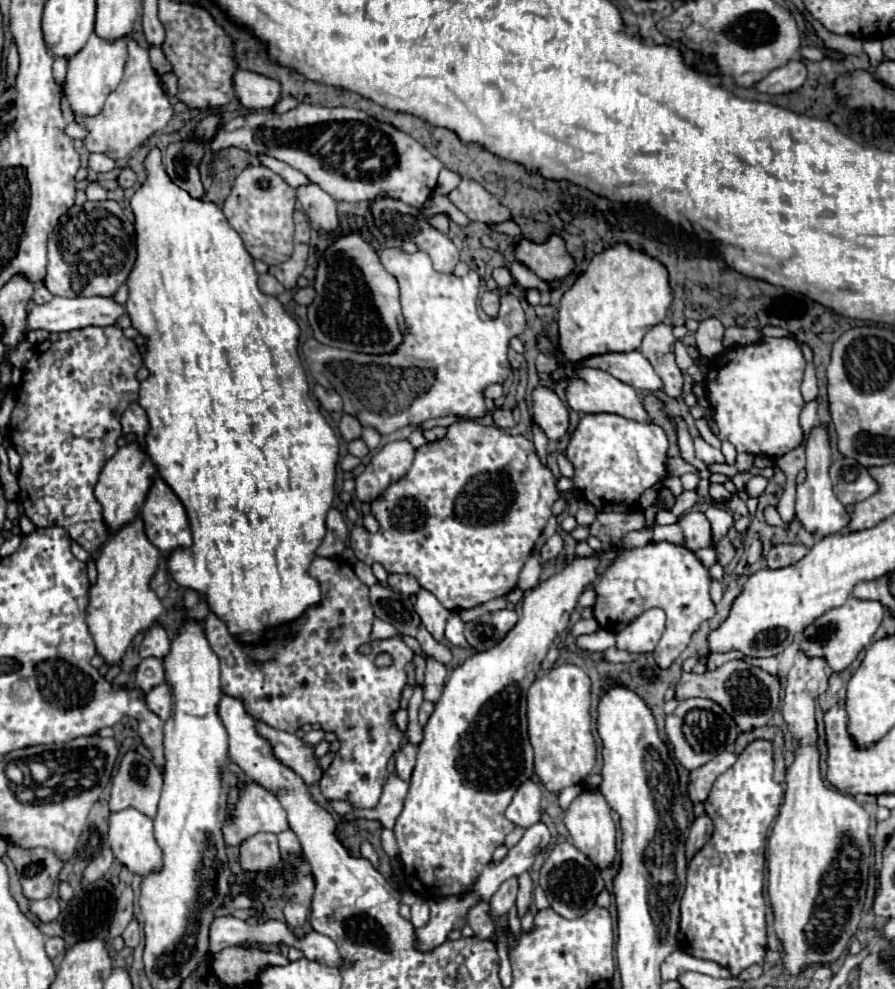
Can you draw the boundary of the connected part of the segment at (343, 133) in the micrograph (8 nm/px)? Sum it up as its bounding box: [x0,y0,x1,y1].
[210,104,444,210]

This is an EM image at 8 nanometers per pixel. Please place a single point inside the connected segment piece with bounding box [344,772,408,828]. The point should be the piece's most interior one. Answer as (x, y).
(391, 802)

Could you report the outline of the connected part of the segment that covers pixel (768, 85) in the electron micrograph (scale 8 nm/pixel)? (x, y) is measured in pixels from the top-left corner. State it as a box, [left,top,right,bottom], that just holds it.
[756,60,806,94]

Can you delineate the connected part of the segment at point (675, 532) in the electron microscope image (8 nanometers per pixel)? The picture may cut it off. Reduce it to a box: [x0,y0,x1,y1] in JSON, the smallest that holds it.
[654,524,685,545]

